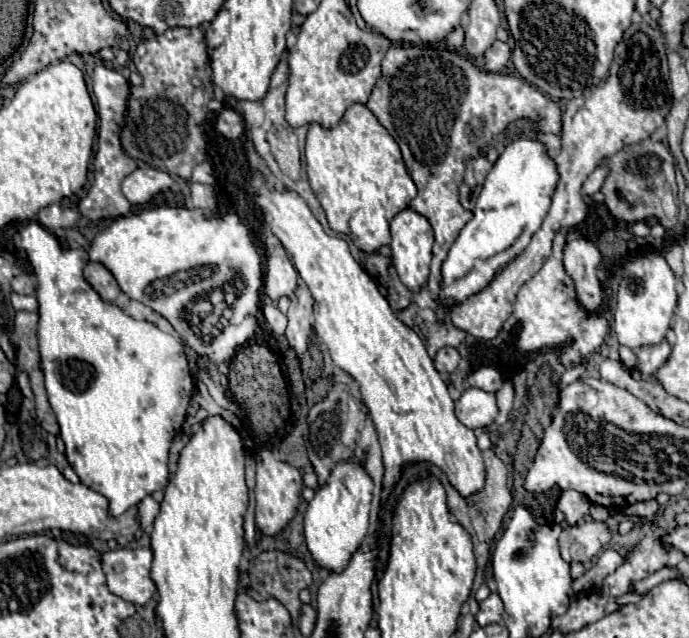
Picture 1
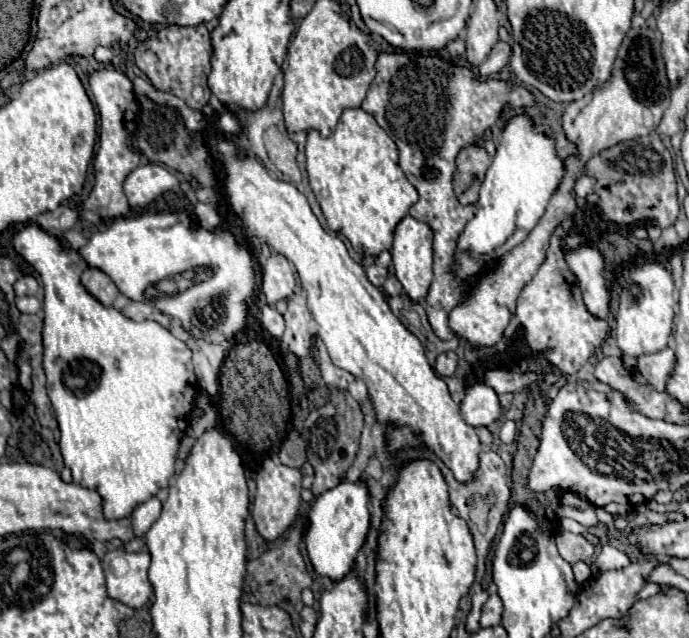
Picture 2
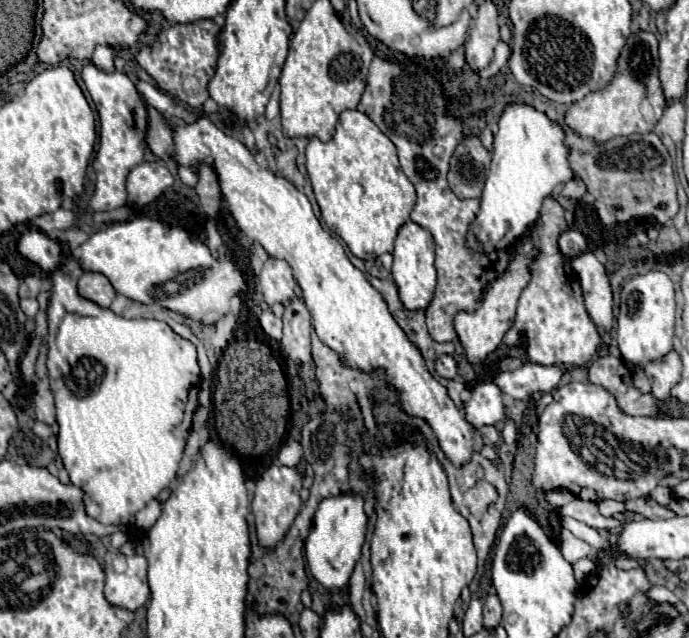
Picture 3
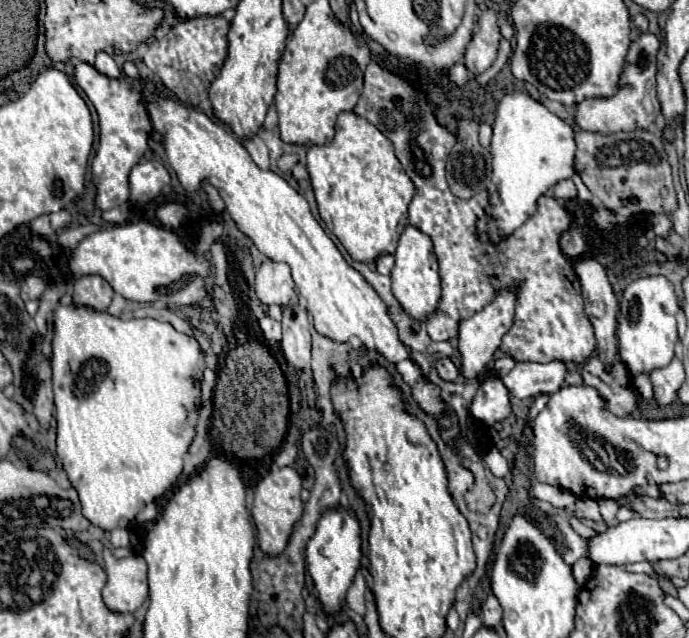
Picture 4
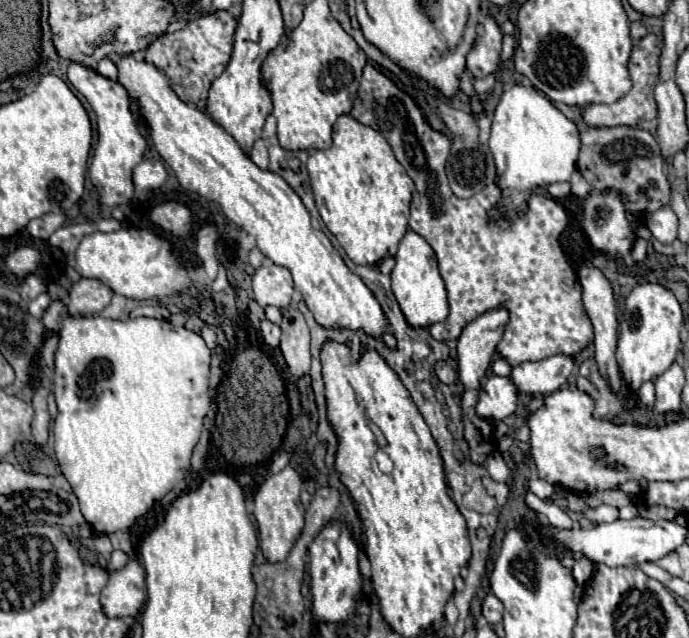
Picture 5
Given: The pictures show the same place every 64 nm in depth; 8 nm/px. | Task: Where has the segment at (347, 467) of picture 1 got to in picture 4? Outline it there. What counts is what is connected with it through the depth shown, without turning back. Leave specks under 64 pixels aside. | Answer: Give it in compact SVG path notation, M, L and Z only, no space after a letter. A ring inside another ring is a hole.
M350 508L346 510L328 510L322 514L316 534L310 538L308 548L306 548L306 562L308 562L308 572L314 580L314 588L318 592L318 602L322 610L330 616L338 614L350 584L354 582L354 574L360 568L360 526L356 516L352 514Z

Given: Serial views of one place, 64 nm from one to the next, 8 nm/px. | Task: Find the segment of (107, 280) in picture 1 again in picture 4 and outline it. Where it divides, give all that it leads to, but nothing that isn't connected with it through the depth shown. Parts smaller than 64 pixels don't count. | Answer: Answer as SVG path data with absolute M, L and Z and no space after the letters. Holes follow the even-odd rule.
M82 276L74 282L72 294L74 306L84 306L102 312L110 306L112 296L114 296L112 286L100 276Z

